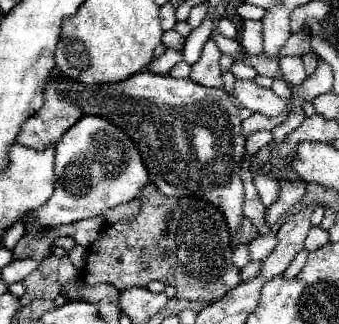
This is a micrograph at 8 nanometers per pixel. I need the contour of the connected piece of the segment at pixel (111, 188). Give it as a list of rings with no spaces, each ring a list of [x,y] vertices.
[[[82,116],[56,144],[56,188],[46,204],[20,218],[22,224],[36,220],[40,226],[72,224],[84,218],[102,216],[106,210],[140,196],[148,172],[134,142],[112,122],[100,116]]]

